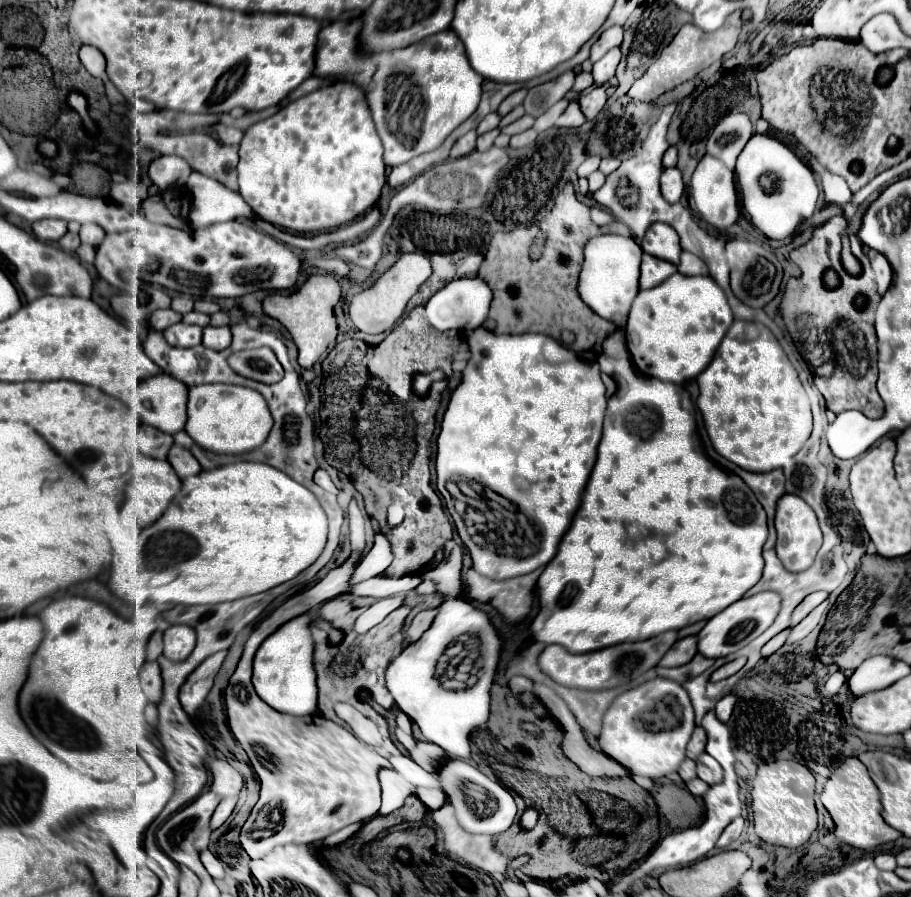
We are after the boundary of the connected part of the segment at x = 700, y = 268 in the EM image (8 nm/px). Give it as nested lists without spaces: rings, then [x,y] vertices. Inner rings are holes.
[[[682,252],[680,254],[680,264],[678,264],[678,272],[686,274],[686,276],[698,276],[698,274],[708,274],[708,266],[694,256],[692,252]]]

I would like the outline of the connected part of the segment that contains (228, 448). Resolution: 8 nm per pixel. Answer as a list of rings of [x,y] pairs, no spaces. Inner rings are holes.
[[[202,384],[188,390],[188,436],[204,450],[220,454],[240,454],[258,448],[272,428],[272,416],[264,398],[246,386]]]

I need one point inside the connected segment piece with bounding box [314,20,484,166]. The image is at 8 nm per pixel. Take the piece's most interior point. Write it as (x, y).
(432, 89)

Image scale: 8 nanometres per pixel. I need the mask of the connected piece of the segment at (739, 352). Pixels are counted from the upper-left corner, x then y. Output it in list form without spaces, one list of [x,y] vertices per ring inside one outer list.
[[[736,320],[730,326],[728,334],[716,350],[714,360],[698,376],[698,386],[700,396],[696,404],[702,412],[704,426],[714,450],[744,470],[770,472],[782,468],[784,462],[804,446],[812,432],[812,412],[806,390],[798,380],[798,374],[790,364],[788,356],[784,354],[780,342],[760,322]]]

